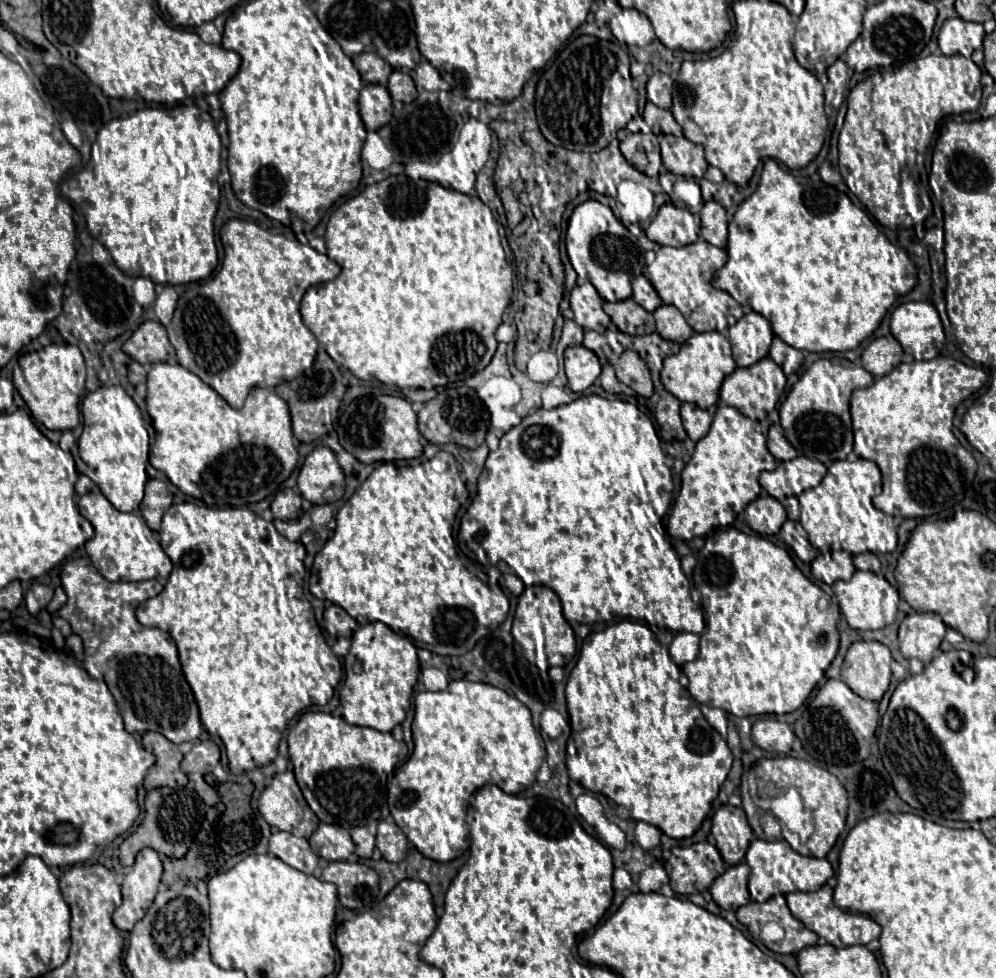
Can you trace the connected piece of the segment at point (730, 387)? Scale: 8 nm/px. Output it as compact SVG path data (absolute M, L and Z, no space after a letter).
M763 358L749 368L737 368L735 372L731 372L721 384L719 398L725 404L735 406L741 414L749 416L751 420L763 420L771 410L777 408L779 400L783 398L783 392L785 392L785 374L773 360Z

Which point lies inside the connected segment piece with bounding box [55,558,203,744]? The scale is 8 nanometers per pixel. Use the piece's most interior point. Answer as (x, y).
(140, 666)

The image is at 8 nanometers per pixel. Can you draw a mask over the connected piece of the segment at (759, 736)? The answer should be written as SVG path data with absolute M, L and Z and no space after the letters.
M761 718L761 720L757 720L753 724L751 740L759 748L763 748L767 752L789 754L791 752L791 744L795 740L795 732L785 722L779 722L775 718Z

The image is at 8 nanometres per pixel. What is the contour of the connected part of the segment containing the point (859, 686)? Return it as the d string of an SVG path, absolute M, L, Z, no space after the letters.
M877 640L853 642L843 660L841 680L857 696L879 702L891 682L891 660L889 648Z

